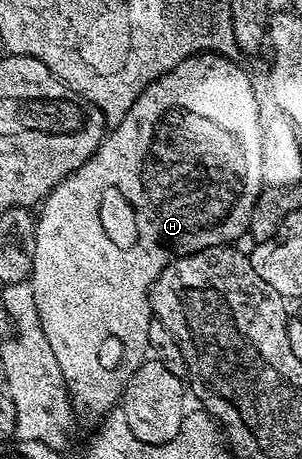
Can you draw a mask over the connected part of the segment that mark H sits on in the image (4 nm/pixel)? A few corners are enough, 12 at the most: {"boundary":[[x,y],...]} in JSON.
{"boundary":[[231,57],[156,78],[43,199],[30,285],[77,415],[146,360],[173,258],[245,237]]}

